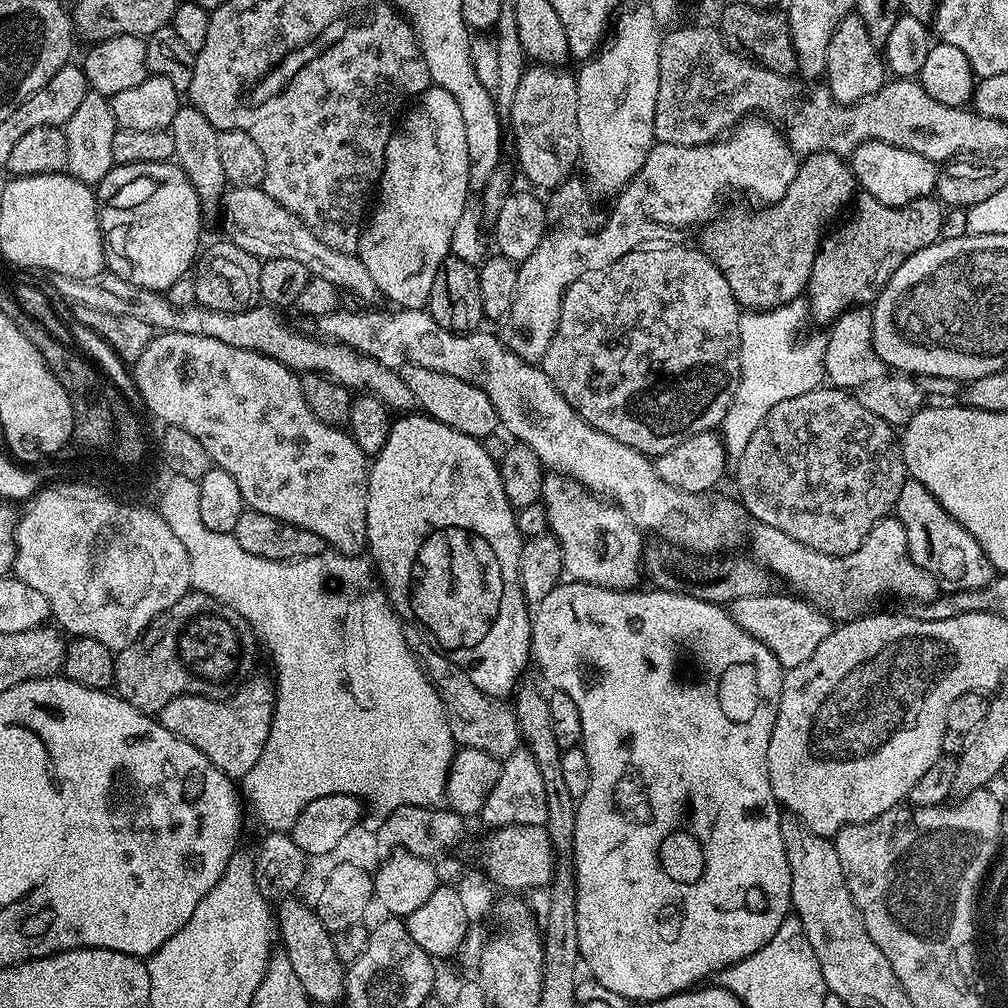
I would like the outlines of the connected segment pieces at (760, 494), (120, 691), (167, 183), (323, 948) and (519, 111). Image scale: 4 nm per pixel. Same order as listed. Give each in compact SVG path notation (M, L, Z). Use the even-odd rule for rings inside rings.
M821 386L806 394L798 394L798 398L786 398L786 402L778 402L778 406L774 406L774 410L770 410L770 414L766 414L762 426L758 426L758 430L754 430L750 442L746 442L746 450L742 450L742 454L738 457L737 464L740 465L736 468L736 488L740 491L739 503L755 523L774 526L774 530L782 530L782 534L786 534L822 554L831 556L850 554L854 550L858 550L858 546L862 546L862 542L868 537L870 530L874 530L876 523L895 509L898 494L902 494L902 486L906 479L904 454L900 450L897 433L892 432L895 432L893 425L878 418L878 414L874 414L874 410L866 410L866 406L862 406L862 402L858 402L858 398L851 391L842 388Z
M193 591L184 603L176 606L152 631L143 633L126 648L115 653L114 692L121 700L130 702L140 712L158 714L166 702L179 696L207 696L222 700L240 689L256 668L258 637L252 625L238 613L218 600L207 600L200 592Z
M138 162L117 164L95 189L100 209L100 230L104 234L104 258L107 271L134 282L134 286L167 293L178 278L189 275L198 259L200 244L200 199L186 174L175 162Z
M285 898L279 901L277 908L280 909L275 909L274 912L275 923L280 923L278 940L284 943L283 955L290 958L290 966L294 966L294 974L298 974L309 1001L332 1004L344 995L345 965L341 964L338 954L334 954L332 936L322 926L315 911L296 899Z
M536 62L531 66L525 67L522 78L518 82L518 90L514 94L512 99L511 108L507 109L506 120L512 123L512 132L516 135L516 160L520 163L520 172L529 180L531 187L536 190L551 190L559 186L563 180L568 179L569 176L573 175L574 169L577 167L578 161L580 159L580 127L578 126L578 86L576 85L575 75L570 71L565 70L560 66L553 66L547 62Z

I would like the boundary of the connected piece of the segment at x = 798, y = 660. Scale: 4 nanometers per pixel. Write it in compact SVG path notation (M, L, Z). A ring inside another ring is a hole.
M792 594L776 595L738 598L730 606L730 611L734 622L738 622L742 630L758 638L758 642L765 644L778 658L781 668L787 670L794 666L802 666L802 662L806 662L806 658L810 658L814 650L818 650L819 644L826 642L826 638L832 633L834 621L827 612L803 598Z

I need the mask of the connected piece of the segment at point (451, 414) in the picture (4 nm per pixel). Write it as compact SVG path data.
M406 364L399 373L406 386L410 386L410 394L414 394L417 405L438 422L477 438L485 438L498 428L494 402L490 402L478 386L470 386L470 382L462 382L462 378L454 378L438 370L426 370L426 366Z

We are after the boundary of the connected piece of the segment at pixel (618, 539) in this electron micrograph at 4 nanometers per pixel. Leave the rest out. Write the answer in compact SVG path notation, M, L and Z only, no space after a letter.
M559 474L545 475L542 501L551 535L562 546L564 571L573 581L613 588L616 592L639 585L640 559L644 556L642 532L620 505L589 492L571 476Z

